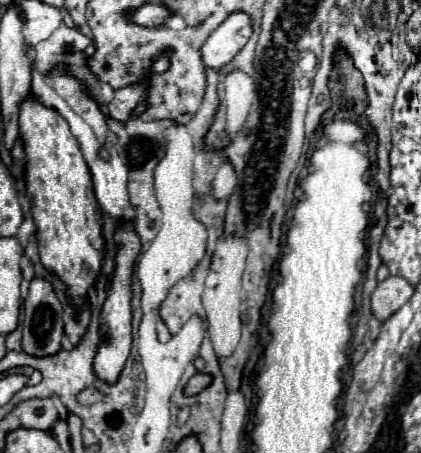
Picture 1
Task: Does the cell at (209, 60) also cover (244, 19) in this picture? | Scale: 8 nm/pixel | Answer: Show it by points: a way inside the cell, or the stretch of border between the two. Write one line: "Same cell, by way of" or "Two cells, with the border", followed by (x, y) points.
Same cell, by way of (209, 54)

